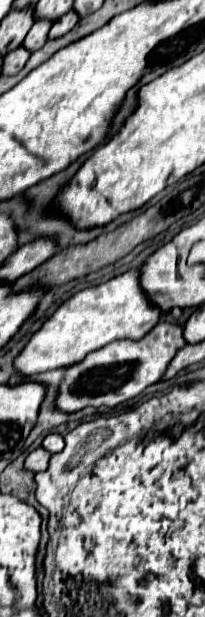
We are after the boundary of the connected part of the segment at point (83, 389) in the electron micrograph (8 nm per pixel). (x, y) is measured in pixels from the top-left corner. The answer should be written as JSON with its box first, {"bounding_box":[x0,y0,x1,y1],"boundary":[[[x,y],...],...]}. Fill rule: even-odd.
{"bounding_box":[56,322,188,412],"boundary":[[[158,322],[150,334],[140,340],[118,340],[102,350],[90,352],[82,362],[68,368],[60,386],[56,406],[62,412],[76,412],[86,406],[116,406],[138,396],[146,386],[162,380],[170,360],[188,342],[184,340],[184,328],[170,322]]]}

